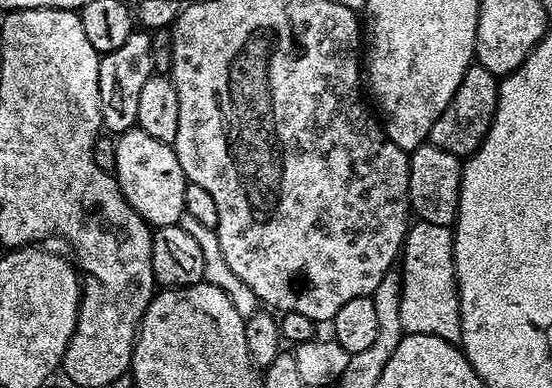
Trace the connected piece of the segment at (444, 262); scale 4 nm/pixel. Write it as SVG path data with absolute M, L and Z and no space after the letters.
M414 220L399 254L401 302L399 319L405 333L435 335L452 345L461 344L461 308L453 258L453 230L439 223Z

